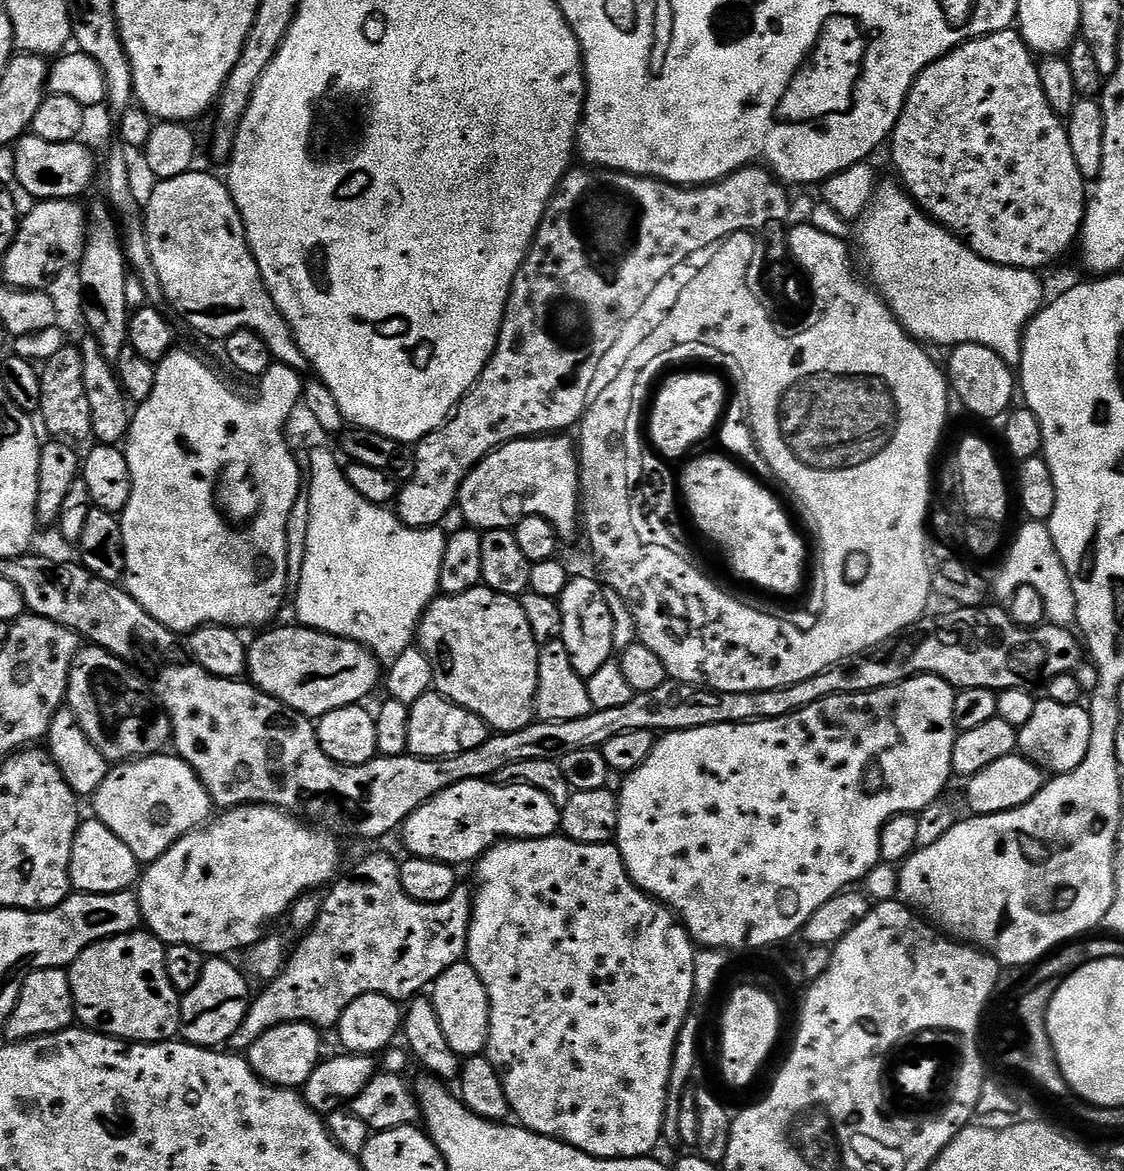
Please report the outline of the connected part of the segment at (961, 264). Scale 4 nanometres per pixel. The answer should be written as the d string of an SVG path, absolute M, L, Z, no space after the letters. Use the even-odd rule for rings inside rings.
M881 183L877 187L868 211L858 224L860 256L868 267L867 279L871 287L879 292L895 320L913 340L928 346L990 346L990 350L994 350L994 354L998 354L998 358L1002 358L1010 366L1019 365L1024 329L1046 300L1044 284L1036 277L1039 275L1026 268L1007 268L982 259L977 252L970 250L960 237L923 212L903 187L893 184Z

